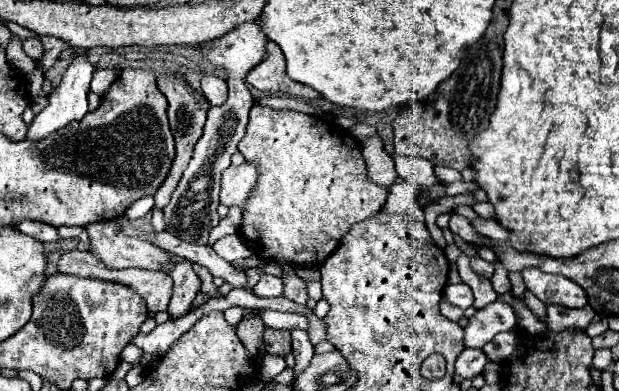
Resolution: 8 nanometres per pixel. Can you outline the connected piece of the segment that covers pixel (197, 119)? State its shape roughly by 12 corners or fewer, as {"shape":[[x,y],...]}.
{"shape":[[180,74],[160,76],[176,156],[156,190],[154,208],[168,204],[210,104]]}

